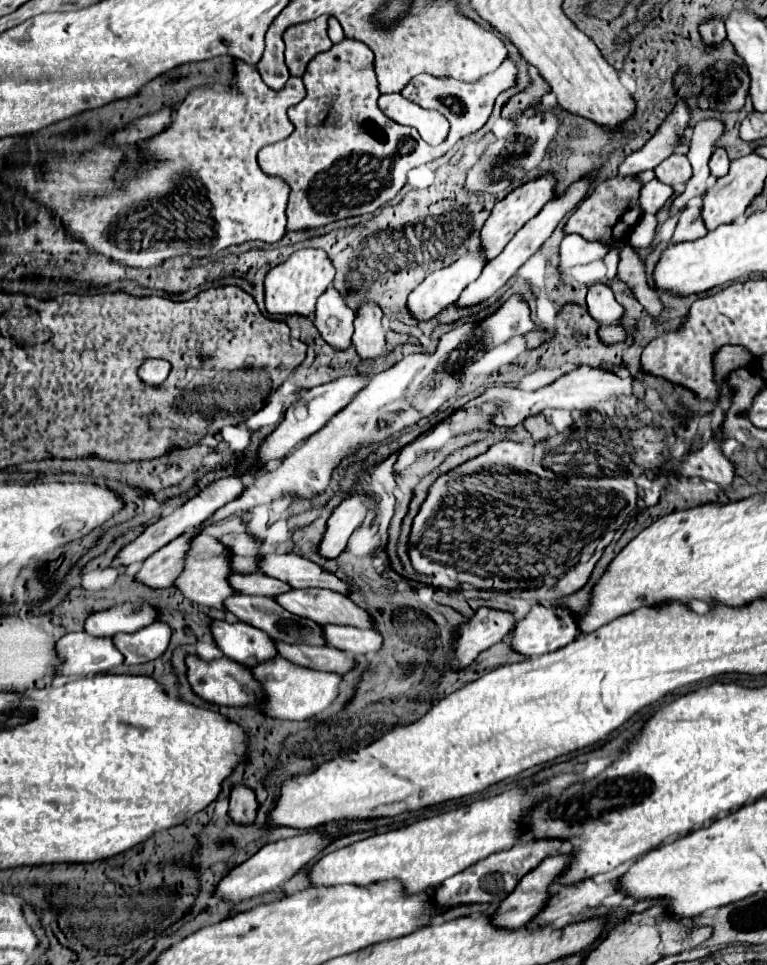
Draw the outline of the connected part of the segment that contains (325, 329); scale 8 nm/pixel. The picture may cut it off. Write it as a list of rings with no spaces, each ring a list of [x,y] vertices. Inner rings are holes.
[[[328,288],[318,298],[314,312],[314,326],[318,334],[324,338],[328,346],[344,350],[350,346],[352,322],[354,322],[354,312],[344,304],[344,298],[334,288]]]

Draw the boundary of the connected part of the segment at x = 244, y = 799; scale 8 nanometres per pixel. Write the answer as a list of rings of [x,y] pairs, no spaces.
[[[236,784],[230,790],[230,810],[228,810],[228,814],[230,814],[230,818],[234,822],[240,822],[240,824],[254,822],[256,808],[258,808],[256,796],[254,796],[254,792],[248,786]]]

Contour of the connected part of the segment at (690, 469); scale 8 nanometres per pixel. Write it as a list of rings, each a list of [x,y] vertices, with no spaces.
[[[718,440],[702,442],[700,450],[686,454],[678,462],[678,472],[686,478],[702,478],[716,482],[722,490],[728,490],[734,480],[734,466],[724,458]]]

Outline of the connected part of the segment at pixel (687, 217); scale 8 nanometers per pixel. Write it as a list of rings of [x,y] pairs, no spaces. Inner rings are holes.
[[[694,198],[688,202],[686,210],[680,214],[680,222],[674,230],[674,236],[672,236],[672,244],[678,244],[678,242],[684,242],[684,240],[698,240],[700,236],[706,236],[708,230],[704,226],[704,220],[702,220],[702,200],[700,198]]]

